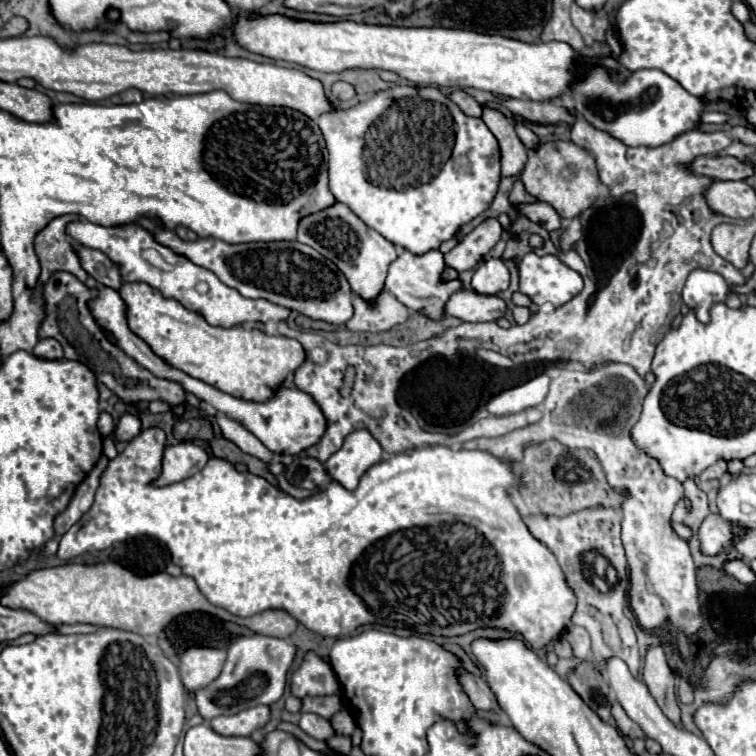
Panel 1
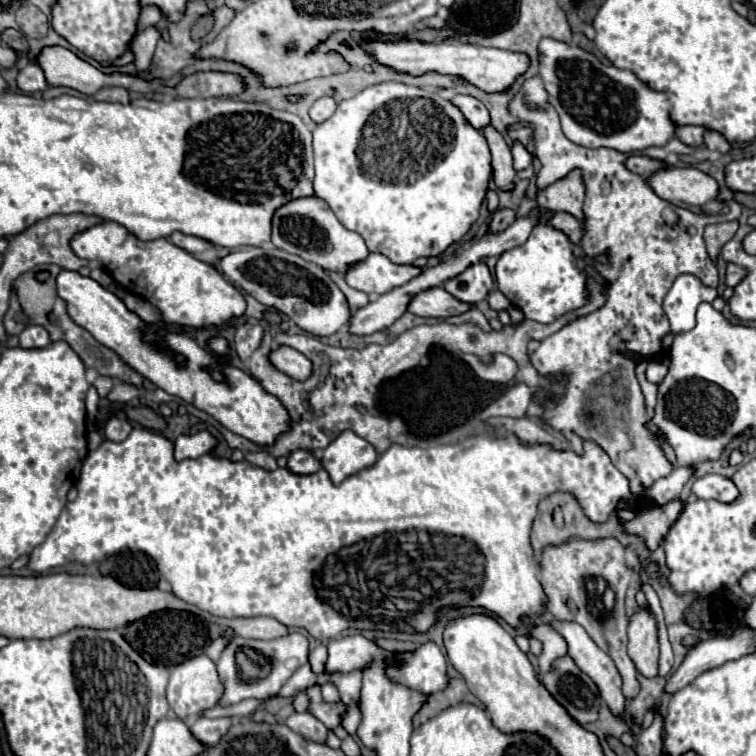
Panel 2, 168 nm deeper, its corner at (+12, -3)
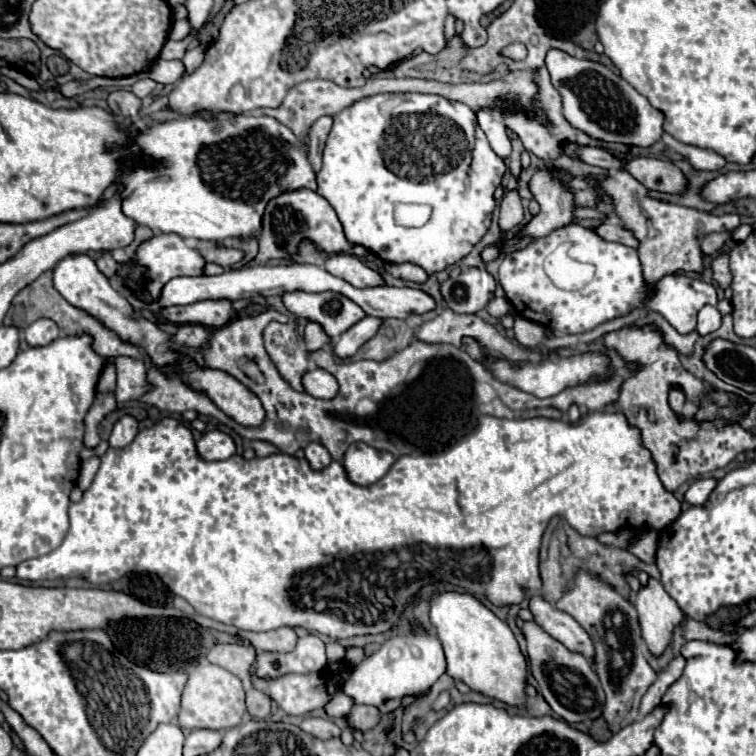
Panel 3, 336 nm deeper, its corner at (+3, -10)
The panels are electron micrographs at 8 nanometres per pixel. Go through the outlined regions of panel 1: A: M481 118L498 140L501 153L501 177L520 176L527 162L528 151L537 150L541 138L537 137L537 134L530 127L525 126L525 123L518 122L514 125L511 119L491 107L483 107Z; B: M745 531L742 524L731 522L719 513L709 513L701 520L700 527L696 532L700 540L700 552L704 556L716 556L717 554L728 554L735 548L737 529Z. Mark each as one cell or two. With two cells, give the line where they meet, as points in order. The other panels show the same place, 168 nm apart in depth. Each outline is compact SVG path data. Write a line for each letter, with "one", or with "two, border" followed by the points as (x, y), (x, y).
A: two, border (515, 125), (516, 135), (527, 151)
B: one

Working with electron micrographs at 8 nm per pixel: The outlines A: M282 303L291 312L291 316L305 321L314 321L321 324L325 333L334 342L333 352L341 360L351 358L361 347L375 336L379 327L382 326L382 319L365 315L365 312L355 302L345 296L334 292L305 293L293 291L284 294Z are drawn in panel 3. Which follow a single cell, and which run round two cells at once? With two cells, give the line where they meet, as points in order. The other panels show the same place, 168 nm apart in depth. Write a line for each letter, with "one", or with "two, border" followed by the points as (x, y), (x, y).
A: two, border (366, 315), (349, 327), (333, 341)

